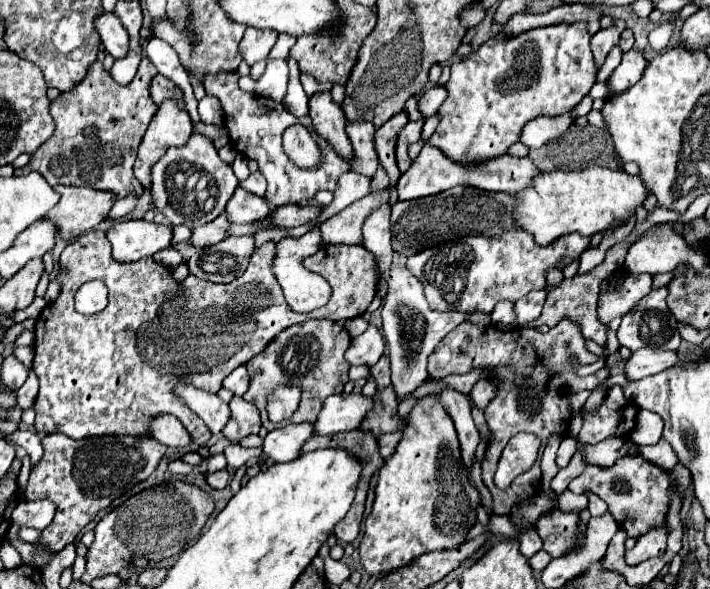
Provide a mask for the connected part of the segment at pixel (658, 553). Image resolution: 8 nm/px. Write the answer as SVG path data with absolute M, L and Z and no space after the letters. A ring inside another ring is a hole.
M657 527L657 529L651 529L649 533L641 535L637 539L637 545L625 553L627 565L637 565L651 557L663 557L663 553L667 549L667 537L669 537L669 531L665 527Z

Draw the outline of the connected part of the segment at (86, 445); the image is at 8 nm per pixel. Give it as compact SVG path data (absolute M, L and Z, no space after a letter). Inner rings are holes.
M63 433L43 437L43 457L31 469L29 483L25 489L27 499L49 499L57 505L55 519L41 533L43 545L51 551L61 551L73 543L79 531L111 501L123 495L135 483L147 479L167 447L155 443L151 437L95 437L75 441Z

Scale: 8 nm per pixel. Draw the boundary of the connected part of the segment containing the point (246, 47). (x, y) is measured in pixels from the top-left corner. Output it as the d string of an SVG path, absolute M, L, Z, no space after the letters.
M247 27L241 43L239 43L239 53L241 57L253 65L257 61L263 61L267 59L271 47L275 45L277 41L277 31L259 31L255 27Z

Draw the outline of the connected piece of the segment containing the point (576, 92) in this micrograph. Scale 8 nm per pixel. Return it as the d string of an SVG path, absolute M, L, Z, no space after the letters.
M561 23L541 29L531 29L511 39L489 39L469 57L451 65L451 77L447 81L447 99L439 107L441 123L427 139L433 147L439 147L451 161L459 165L479 165L487 159L507 155L509 147L521 139L525 123L539 115L561 115L577 105L595 83L595 63L589 49L587 23Z

